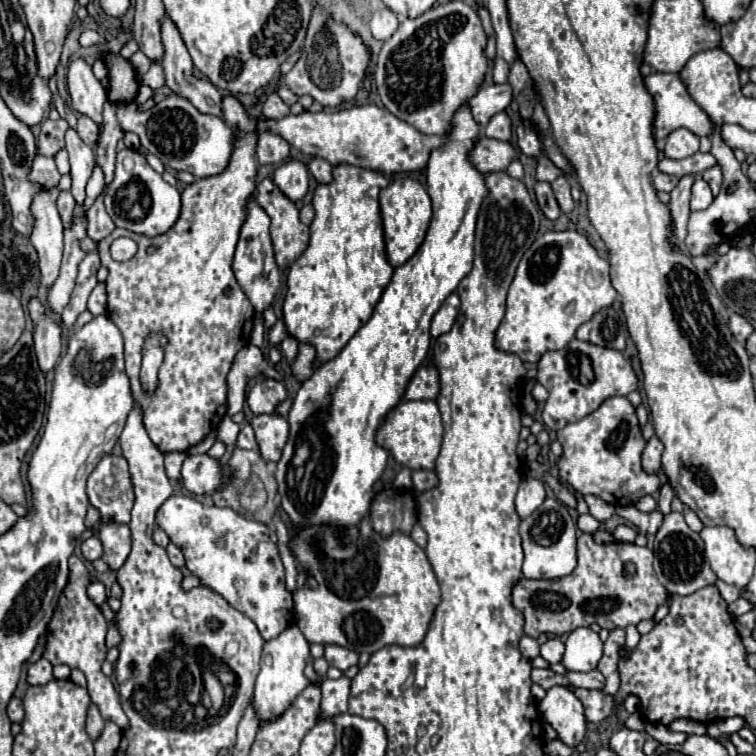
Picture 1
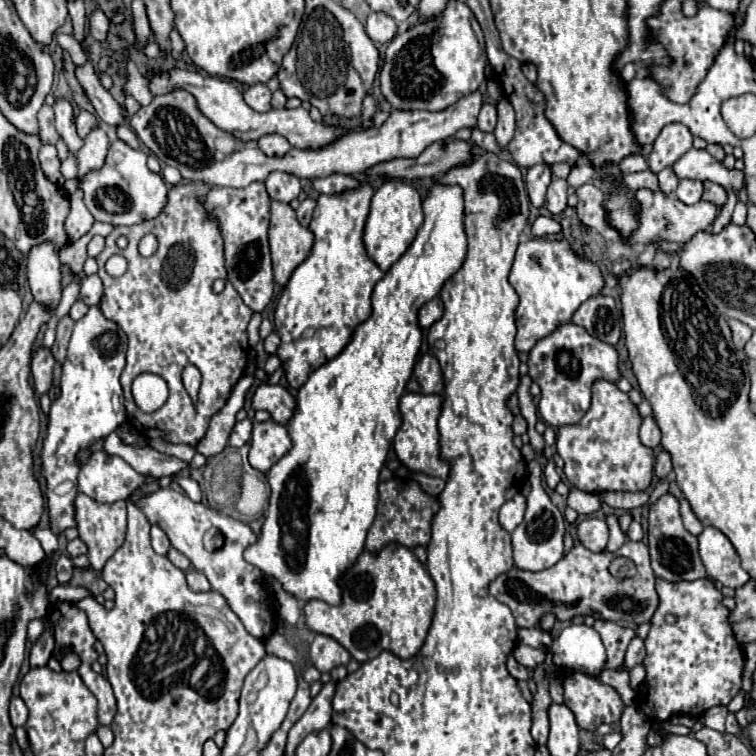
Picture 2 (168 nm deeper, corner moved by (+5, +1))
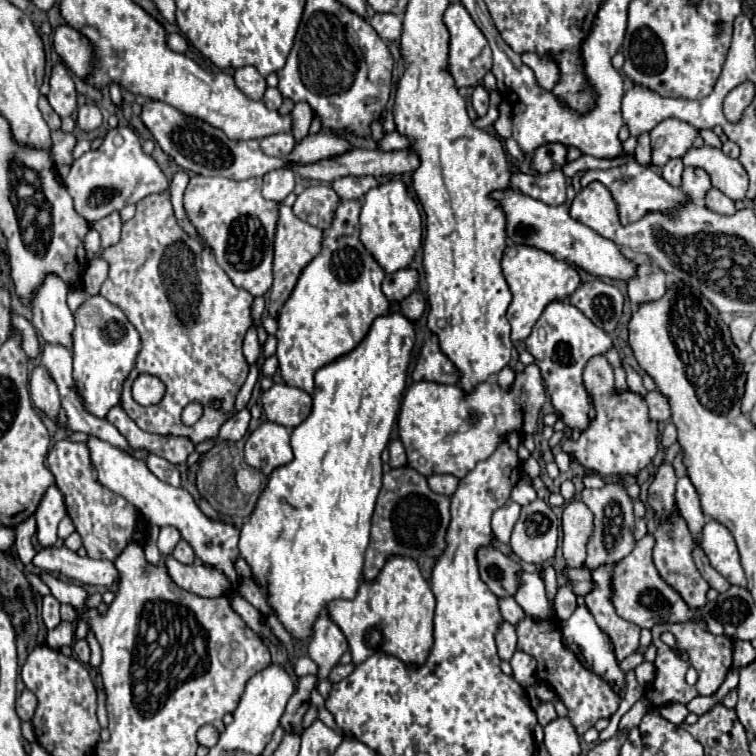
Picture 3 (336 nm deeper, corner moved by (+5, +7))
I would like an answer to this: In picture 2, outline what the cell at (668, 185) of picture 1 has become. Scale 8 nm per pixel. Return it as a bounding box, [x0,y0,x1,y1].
[657,168,679,194]

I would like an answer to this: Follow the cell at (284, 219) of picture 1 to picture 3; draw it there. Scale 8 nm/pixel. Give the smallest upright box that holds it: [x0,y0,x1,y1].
[269,204,323,318]

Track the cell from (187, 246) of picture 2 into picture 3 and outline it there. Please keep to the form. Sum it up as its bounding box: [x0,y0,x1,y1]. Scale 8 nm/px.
[101,190,253,444]

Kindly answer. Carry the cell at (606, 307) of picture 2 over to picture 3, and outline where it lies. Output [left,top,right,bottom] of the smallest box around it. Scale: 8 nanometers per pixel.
[569,280,623,332]

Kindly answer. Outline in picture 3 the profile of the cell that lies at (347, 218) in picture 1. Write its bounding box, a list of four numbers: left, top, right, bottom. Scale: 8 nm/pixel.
[277,200,389,392]

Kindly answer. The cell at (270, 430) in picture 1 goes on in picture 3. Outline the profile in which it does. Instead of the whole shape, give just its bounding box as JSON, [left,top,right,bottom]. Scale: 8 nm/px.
[245,422,293,476]

